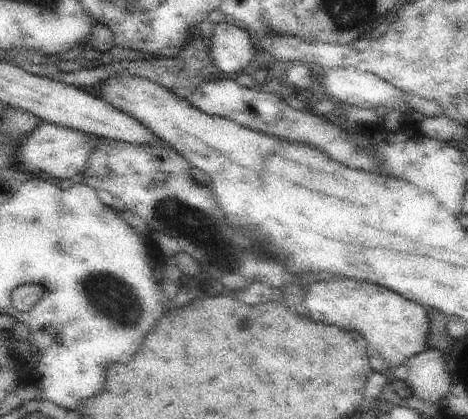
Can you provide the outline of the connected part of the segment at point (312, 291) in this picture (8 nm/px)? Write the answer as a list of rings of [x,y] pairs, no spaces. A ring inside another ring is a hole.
[[[333,274],[329,281],[316,281],[309,286],[304,306],[308,306],[310,318],[314,318],[316,322],[336,324],[340,328],[362,334],[367,342],[367,352],[372,368],[386,376],[391,376],[393,370],[396,370],[400,365],[406,366],[412,358],[429,347],[431,320],[426,307],[418,302],[410,302],[410,300],[402,298],[400,294],[396,294],[384,286],[372,284],[372,282],[350,280],[350,278],[344,278],[340,274]]]

